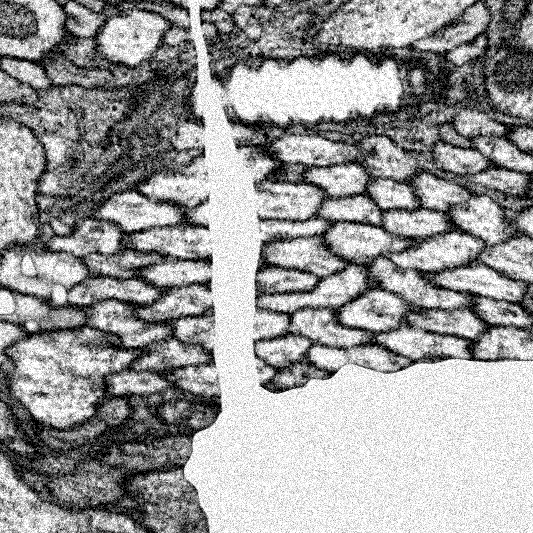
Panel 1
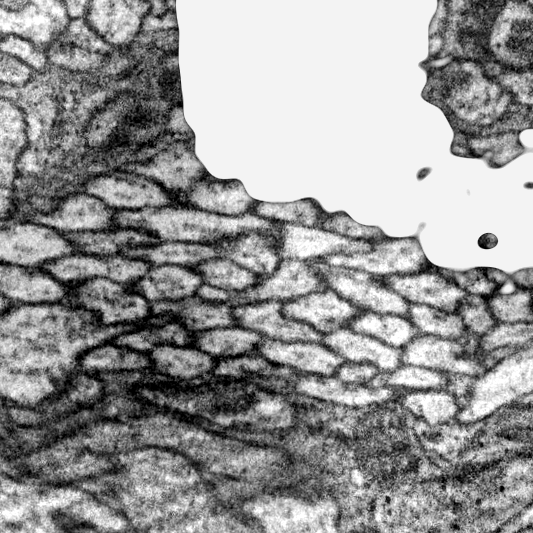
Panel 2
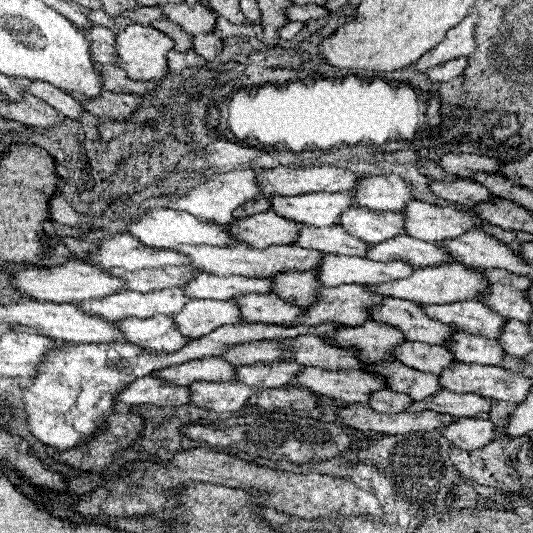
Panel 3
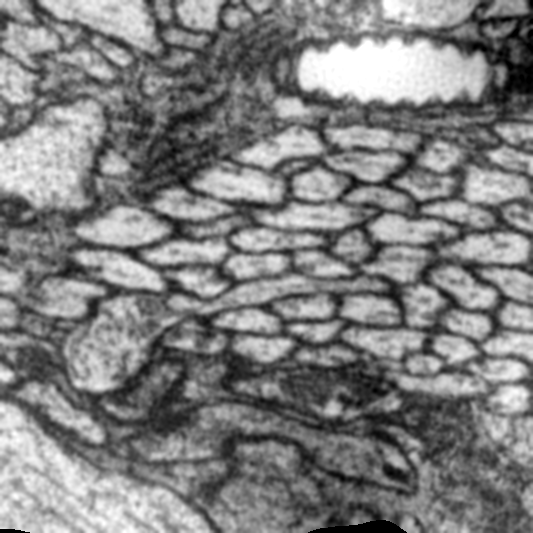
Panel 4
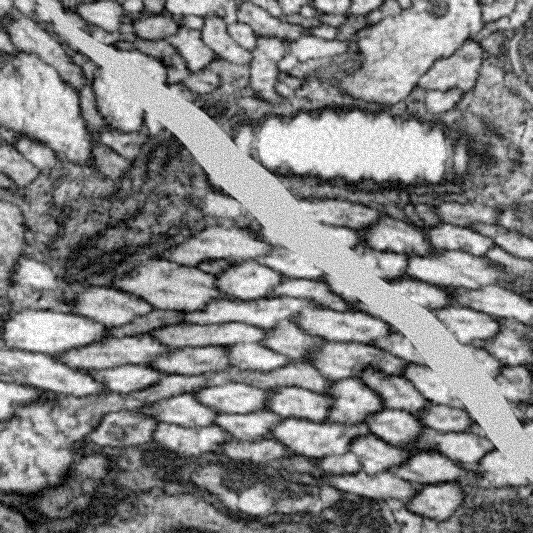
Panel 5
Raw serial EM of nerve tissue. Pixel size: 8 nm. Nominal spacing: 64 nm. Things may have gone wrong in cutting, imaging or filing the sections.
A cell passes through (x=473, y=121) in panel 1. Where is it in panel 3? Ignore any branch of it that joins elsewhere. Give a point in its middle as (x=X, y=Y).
(x=464, y=165)

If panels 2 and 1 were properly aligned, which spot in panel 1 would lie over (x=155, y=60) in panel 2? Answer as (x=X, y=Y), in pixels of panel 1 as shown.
(x=189, y=77)

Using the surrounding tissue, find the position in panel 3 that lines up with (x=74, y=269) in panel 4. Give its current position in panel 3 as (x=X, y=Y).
(x=42, y=326)

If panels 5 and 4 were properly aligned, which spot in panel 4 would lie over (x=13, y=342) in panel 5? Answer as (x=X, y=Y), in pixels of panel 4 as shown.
(x=109, y=239)

